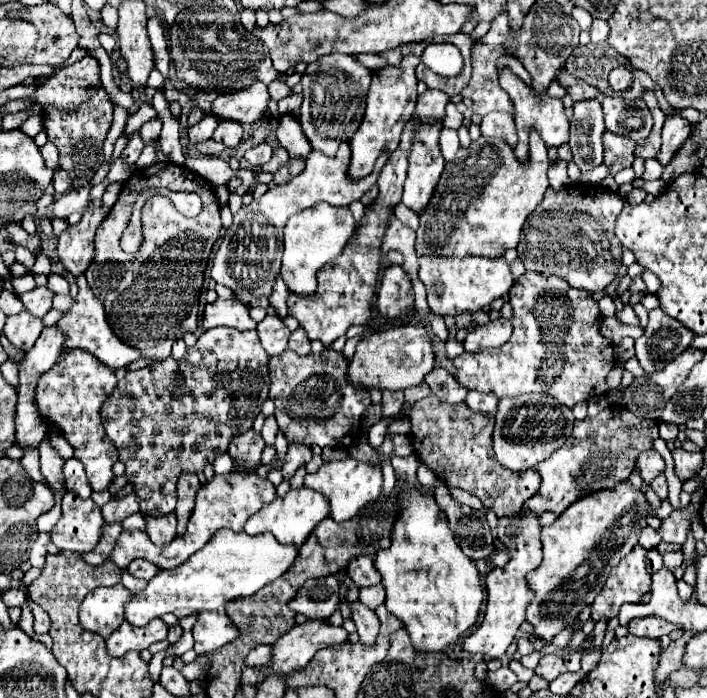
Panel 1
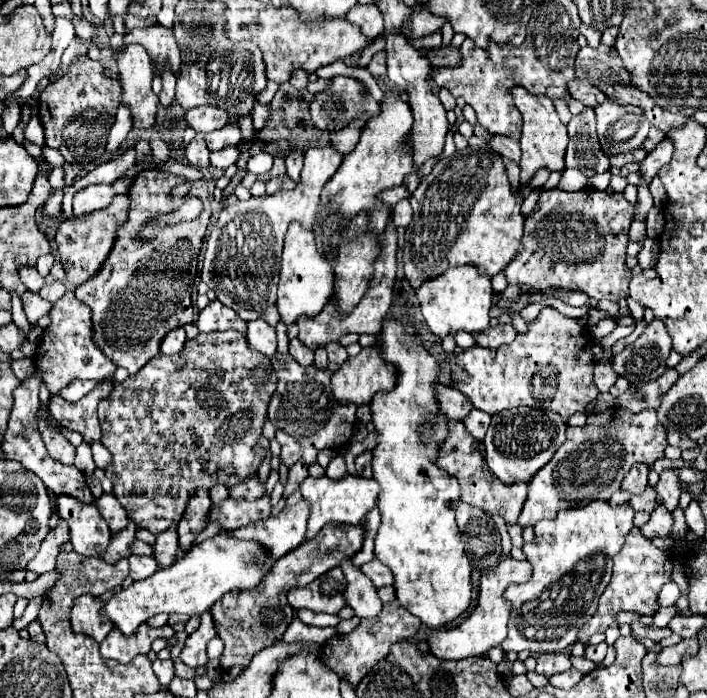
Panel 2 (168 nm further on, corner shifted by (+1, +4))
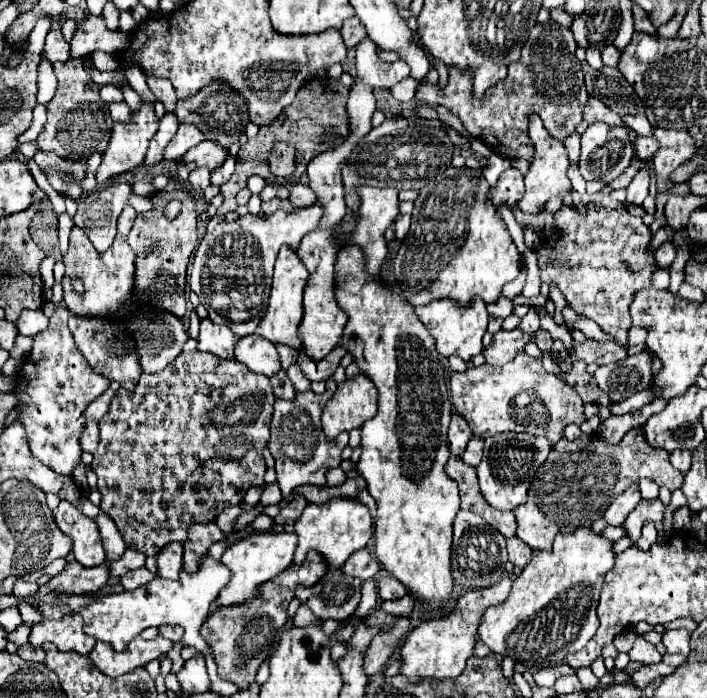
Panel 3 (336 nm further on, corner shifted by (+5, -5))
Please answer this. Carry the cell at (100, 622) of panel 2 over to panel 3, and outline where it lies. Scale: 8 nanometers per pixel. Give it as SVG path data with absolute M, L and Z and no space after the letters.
M67 616L63 620L47 620L45 624L35 624L29 634L29 644L31 646L43 646L45 642L55 644L63 652L79 652L79 654L89 654L91 648L95 646L95 638L87 636L83 632L83 622L75 616Z

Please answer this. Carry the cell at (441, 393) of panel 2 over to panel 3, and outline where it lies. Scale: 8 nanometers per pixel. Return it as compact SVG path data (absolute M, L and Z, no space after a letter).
M453 414L449 434L447 434L451 454L461 456L465 452L465 446L469 442L469 438L471 438L471 428L467 426L467 422L463 422L463 418L459 418L459 414Z

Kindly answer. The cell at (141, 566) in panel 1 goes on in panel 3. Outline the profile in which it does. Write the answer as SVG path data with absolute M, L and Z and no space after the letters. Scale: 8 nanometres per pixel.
M139 568L139 570L133 570L133 572L125 574L125 576L121 576L121 586L125 590L135 590L139 586L145 586L151 580L153 580L153 574L147 568Z

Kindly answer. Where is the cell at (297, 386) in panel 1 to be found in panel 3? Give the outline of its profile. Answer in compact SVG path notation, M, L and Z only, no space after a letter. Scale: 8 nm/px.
M331 384L331 388L327 388L325 394L303 392L303 394L297 394L295 402L275 400L269 450L275 458L277 484L279 484L283 496L289 496L301 484L325 486L327 484L327 480L325 480L327 470L337 468L341 464L341 452L347 446L349 436L341 434L335 442L327 444L327 438L321 428L321 412L323 412L327 400L331 398L333 390L335 390L335 386Z

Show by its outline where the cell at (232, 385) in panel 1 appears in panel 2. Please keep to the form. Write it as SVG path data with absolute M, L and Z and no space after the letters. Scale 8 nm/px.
M235 329L199 333L195 339L189 339L185 343L181 353L153 357L151 361L147 361L147 365L143 365L143 369L137 375L129 375L123 383L115 383L109 397L101 399L101 403L99 403L99 423L101 423L101 431L103 431L101 443L113 453L113 463L105 469L105 473L113 481L113 493L115 493L117 501L127 509L129 517L137 523L137 527L145 527L153 535L161 533L163 529L167 529L167 525L175 525L179 521L179 517L183 515L183 509L187 507L187 497L191 497L191 493L195 493L195 489L211 489L217 483L223 483L227 489L231 489L233 485L237 485L245 477L249 477L251 473L257 473L257 467L263 461L263 453L255 453L257 439L261 435L263 419L267 415L269 399L275 391L275 385L277 385L277 375L275 375L275 369L271 367L271 359L267 355L251 349L245 335Z

